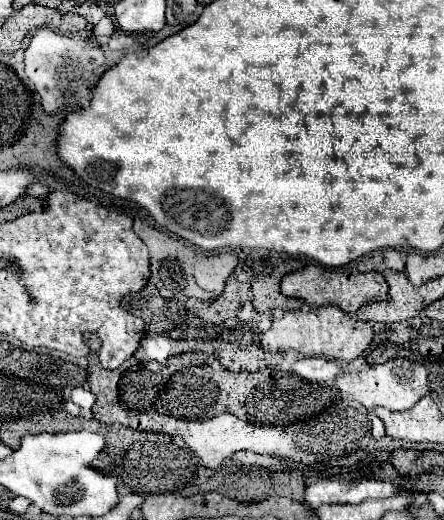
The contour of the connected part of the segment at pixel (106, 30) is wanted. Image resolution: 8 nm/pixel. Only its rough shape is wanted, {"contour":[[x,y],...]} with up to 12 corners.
{"contour":[[108,17],[93,28],[96,36],[111,36],[115,26]]}

